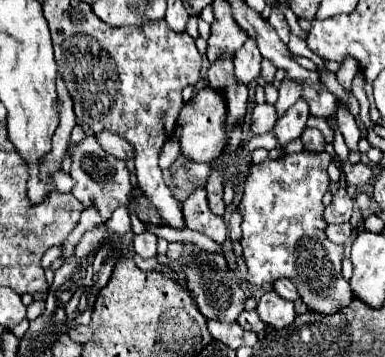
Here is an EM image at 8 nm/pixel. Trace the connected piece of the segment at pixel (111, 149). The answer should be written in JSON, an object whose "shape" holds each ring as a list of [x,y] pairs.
{"shape":[[[103,131],[103,133],[97,135],[97,141],[99,141],[103,151],[107,151],[109,155],[115,155],[117,159],[123,159],[123,161],[133,159],[131,147],[129,147],[129,143],[123,137],[119,137],[115,133],[109,133],[109,131]]]}

